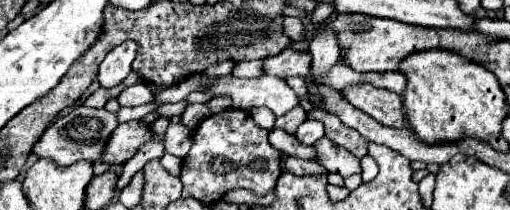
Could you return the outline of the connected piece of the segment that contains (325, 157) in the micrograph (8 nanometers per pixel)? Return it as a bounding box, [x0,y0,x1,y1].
[316,137,362,179]

